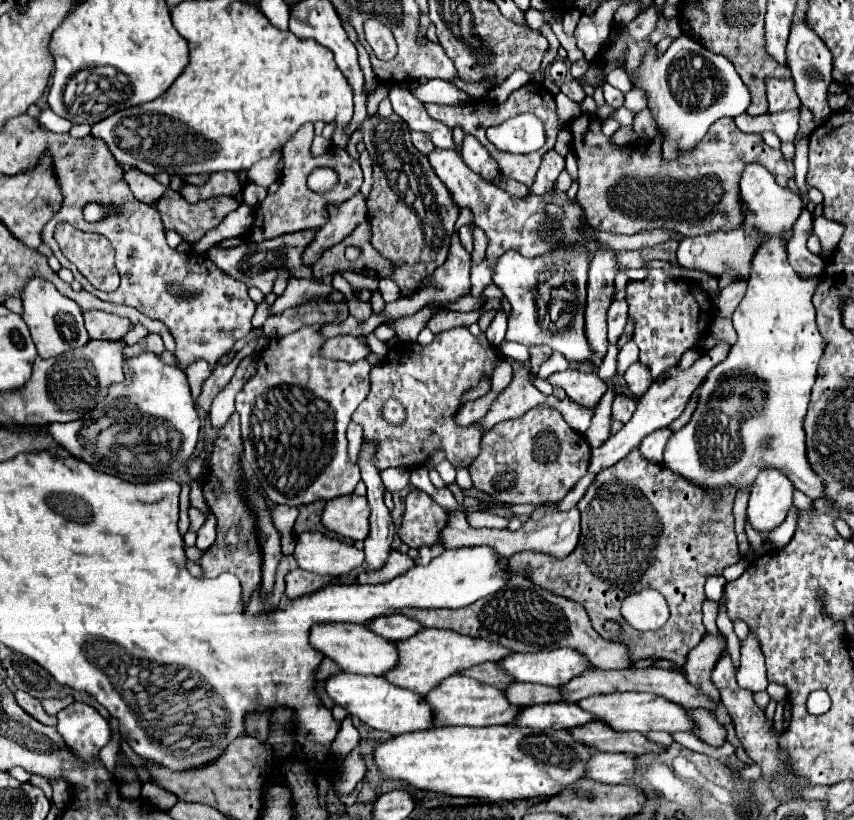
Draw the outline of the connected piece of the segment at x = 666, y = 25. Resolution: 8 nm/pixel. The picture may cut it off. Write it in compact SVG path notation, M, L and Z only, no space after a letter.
M659 8L659 14L661 14L661 18L659 18L659 22L657 22L657 28L651 32L649 40L651 40L653 44L657 44L663 36L679 38L679 36L683 34L683 30L681 30L681 26L679 26L679 20L677 20L677 18L673 18L673 20L665 20L661 8Z

